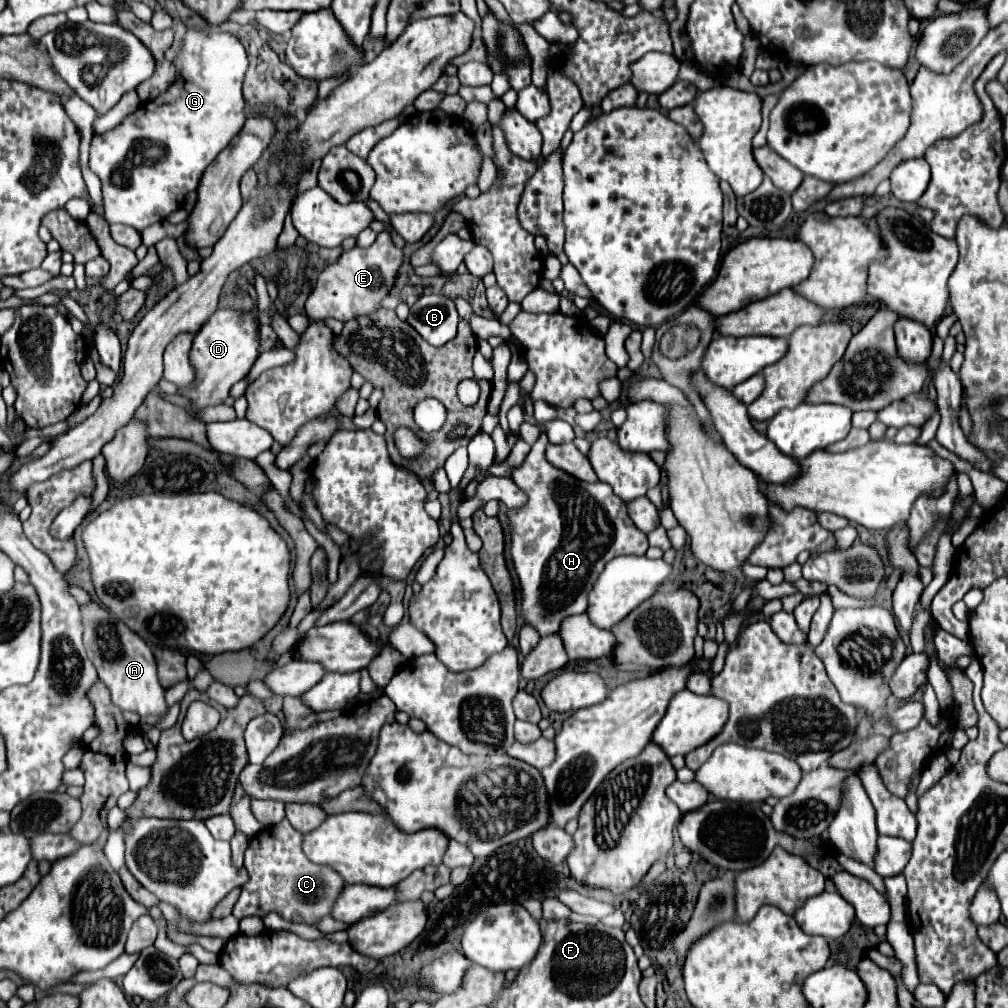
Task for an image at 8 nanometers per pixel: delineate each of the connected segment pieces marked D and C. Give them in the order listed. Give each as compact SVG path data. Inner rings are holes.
M220 307L194 337L194 345L190 351L194 381L188 387L178 389L178 395L190 399L190 409L194 415L198 415L208 405L222 405L224 399L230 395L230 387L252 369L258 357L260 343L256 341L256 323L252 313L248 313L244 319L236 315L236 309Z
M282 819L278 825L266 827L252 837L244 853L244 867L248 871L248 883L242 885L240 897L232 909L236 919L248 915L262 917L274 911L286 921L314 925L322 917L330 915L332 903L336 903L346 885L336 871L330 867L320 867L304 855L302 833L296 831L288 819Z

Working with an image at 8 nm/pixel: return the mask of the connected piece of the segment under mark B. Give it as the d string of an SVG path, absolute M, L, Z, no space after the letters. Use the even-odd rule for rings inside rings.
M422 295L408 315L408 323L434 347L456 337L458 319L454 301L444 295Z

